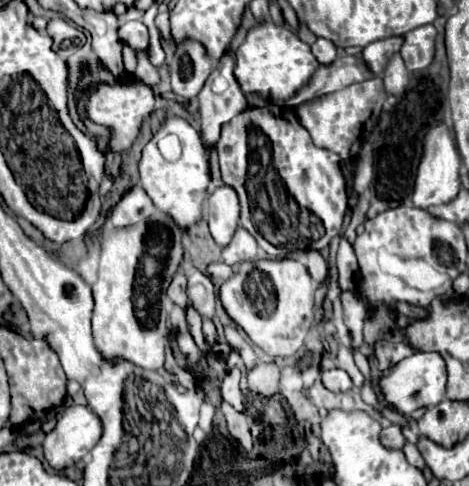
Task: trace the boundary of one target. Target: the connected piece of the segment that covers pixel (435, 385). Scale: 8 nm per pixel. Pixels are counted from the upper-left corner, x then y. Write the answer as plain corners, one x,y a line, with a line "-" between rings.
414,353
406,359
402,359
400,363
396,363
388,375
382,377
380,381
382,391
386,395
386,401
400,413
410,415
412,411
420,409
420,407
432,407
438,405
444,399
444,391
446,391
446,363
442,359
440,353

